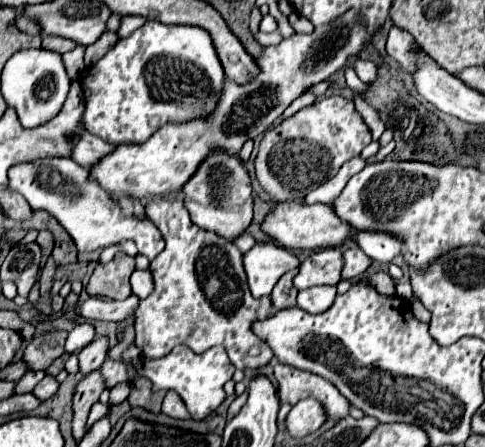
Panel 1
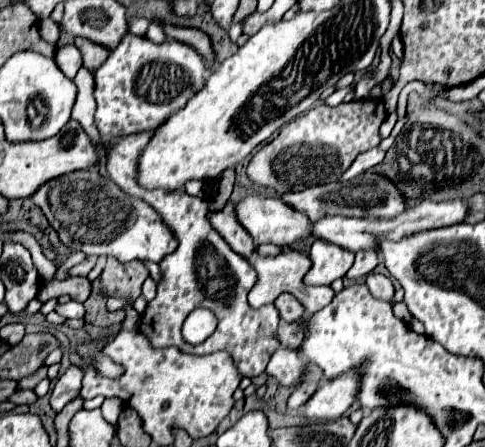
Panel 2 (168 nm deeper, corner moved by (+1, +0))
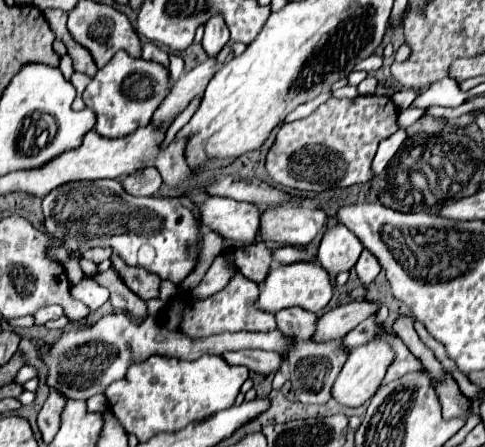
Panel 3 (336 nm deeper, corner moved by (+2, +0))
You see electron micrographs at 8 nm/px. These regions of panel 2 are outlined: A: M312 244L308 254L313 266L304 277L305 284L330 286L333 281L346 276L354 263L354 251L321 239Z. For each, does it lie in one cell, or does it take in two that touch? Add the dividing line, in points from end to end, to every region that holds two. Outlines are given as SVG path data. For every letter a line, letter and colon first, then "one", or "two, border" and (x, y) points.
A: one

